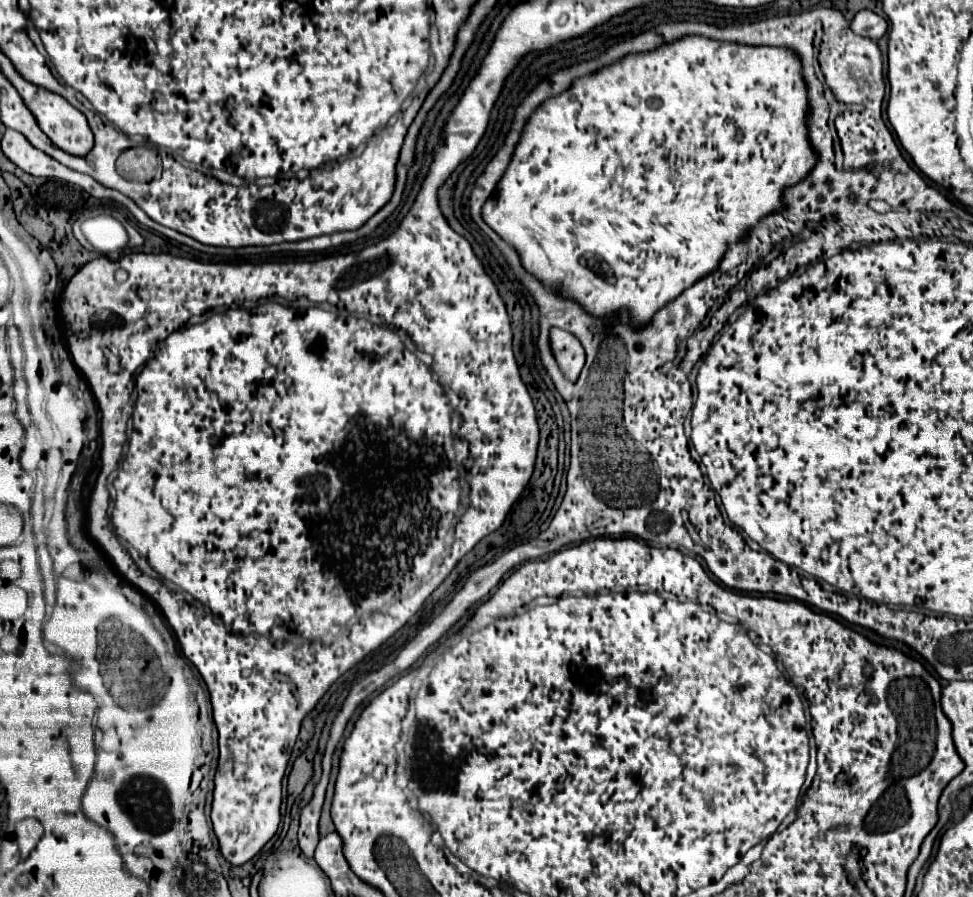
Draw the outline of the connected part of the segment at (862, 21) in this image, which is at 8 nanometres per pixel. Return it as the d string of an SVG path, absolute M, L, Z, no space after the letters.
M861 10L857 16L851 20L851 30L857 36L865 36L871 40L879 40L887 32L887 22L883 16L871 12L871 10Z

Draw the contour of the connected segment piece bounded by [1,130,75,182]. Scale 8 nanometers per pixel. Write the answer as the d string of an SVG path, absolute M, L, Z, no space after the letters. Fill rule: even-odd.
M5 130L3 138L1 138L1 150L25 174L55 178L61 182L75 180L75 176L71 176L69 168L63 168L63 164L59 164L57 160L51 160L51 156L47 156L45 152L31 148L31 144L27 144L27 138L21 132Z

